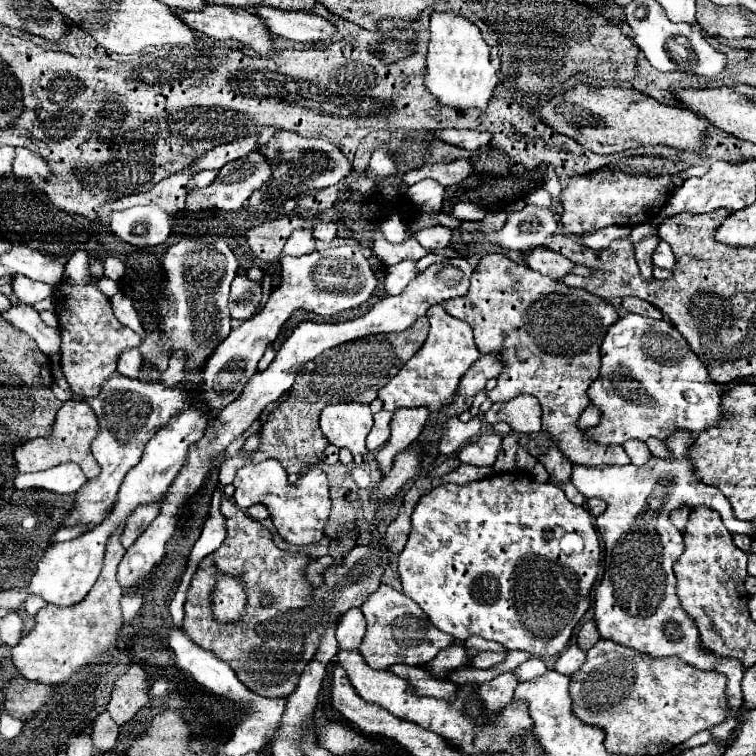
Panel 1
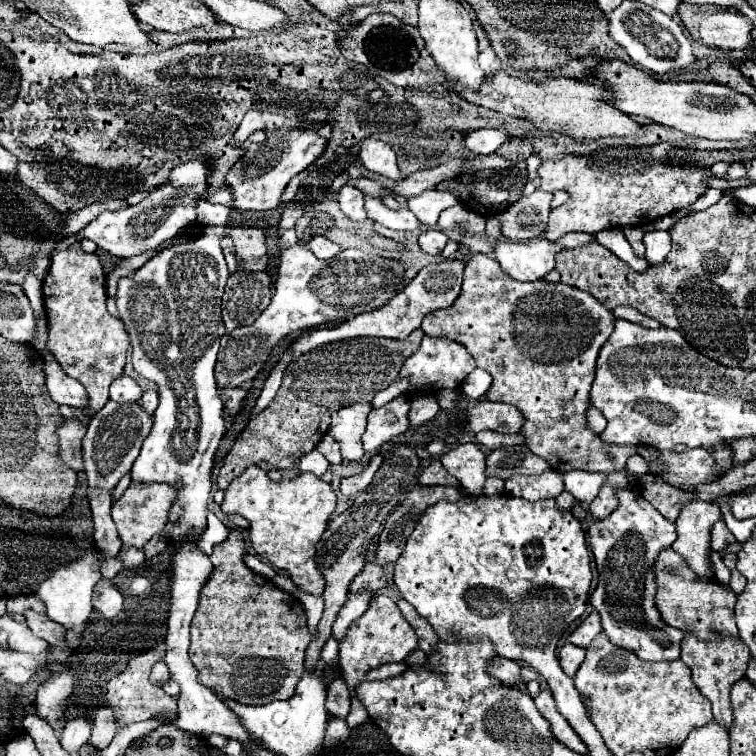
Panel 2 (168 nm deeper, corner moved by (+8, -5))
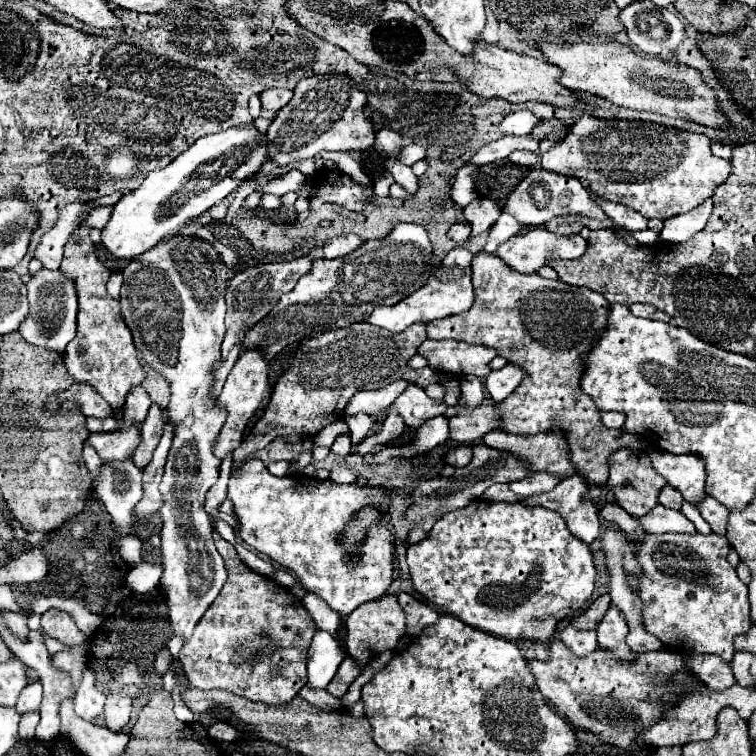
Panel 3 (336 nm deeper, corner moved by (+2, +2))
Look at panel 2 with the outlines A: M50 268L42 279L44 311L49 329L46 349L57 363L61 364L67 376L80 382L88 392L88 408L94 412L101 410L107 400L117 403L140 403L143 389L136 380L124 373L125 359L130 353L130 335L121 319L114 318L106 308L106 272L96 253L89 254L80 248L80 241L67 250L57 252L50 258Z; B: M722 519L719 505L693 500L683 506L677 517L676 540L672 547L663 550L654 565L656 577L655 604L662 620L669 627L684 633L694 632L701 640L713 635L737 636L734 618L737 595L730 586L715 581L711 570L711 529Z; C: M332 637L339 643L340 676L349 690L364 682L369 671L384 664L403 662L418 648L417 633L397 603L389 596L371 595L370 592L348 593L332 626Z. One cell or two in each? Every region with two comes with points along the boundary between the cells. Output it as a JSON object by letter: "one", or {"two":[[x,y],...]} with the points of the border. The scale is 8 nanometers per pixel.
{"A":{"two":[[124,373],[110,385],[110,398]]},"B":{"two":[[671,548],[698,577],[714,580]]},"C":{"two":[[374,595],[369,606],[347,628],[345,636],[339,643]]}}

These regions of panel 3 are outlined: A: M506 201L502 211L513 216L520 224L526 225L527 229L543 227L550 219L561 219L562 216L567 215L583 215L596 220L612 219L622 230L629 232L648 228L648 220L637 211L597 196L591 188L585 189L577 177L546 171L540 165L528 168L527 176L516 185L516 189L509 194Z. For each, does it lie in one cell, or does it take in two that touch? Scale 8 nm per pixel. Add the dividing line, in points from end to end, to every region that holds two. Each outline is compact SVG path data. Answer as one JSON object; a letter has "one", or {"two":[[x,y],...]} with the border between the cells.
{"A":{"two":[[588,189],[587,192],[590,198],[608,218]]}}

